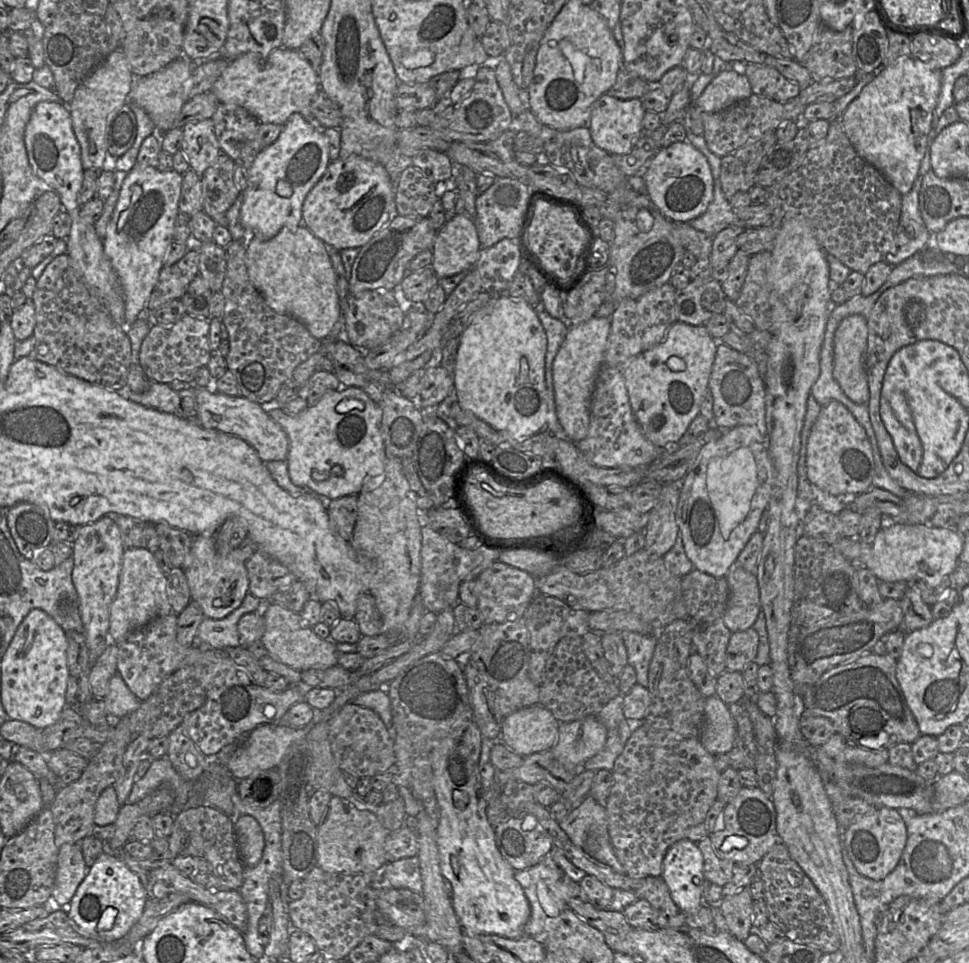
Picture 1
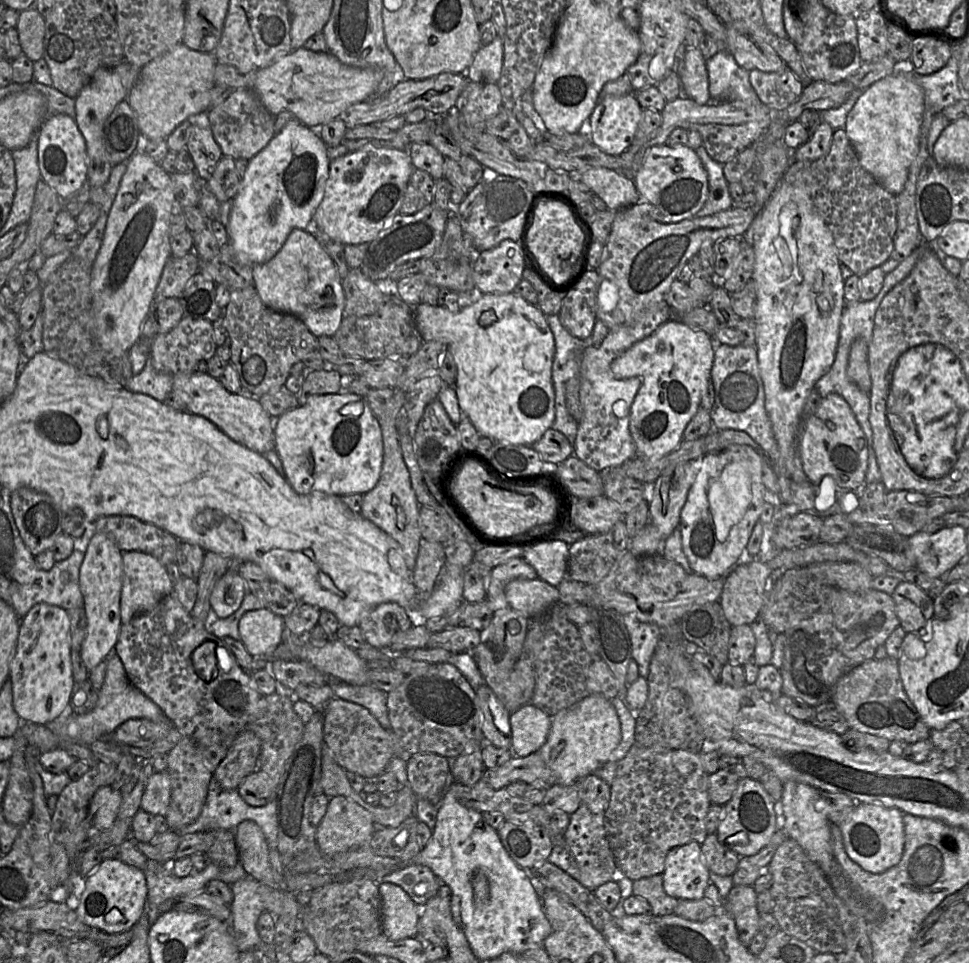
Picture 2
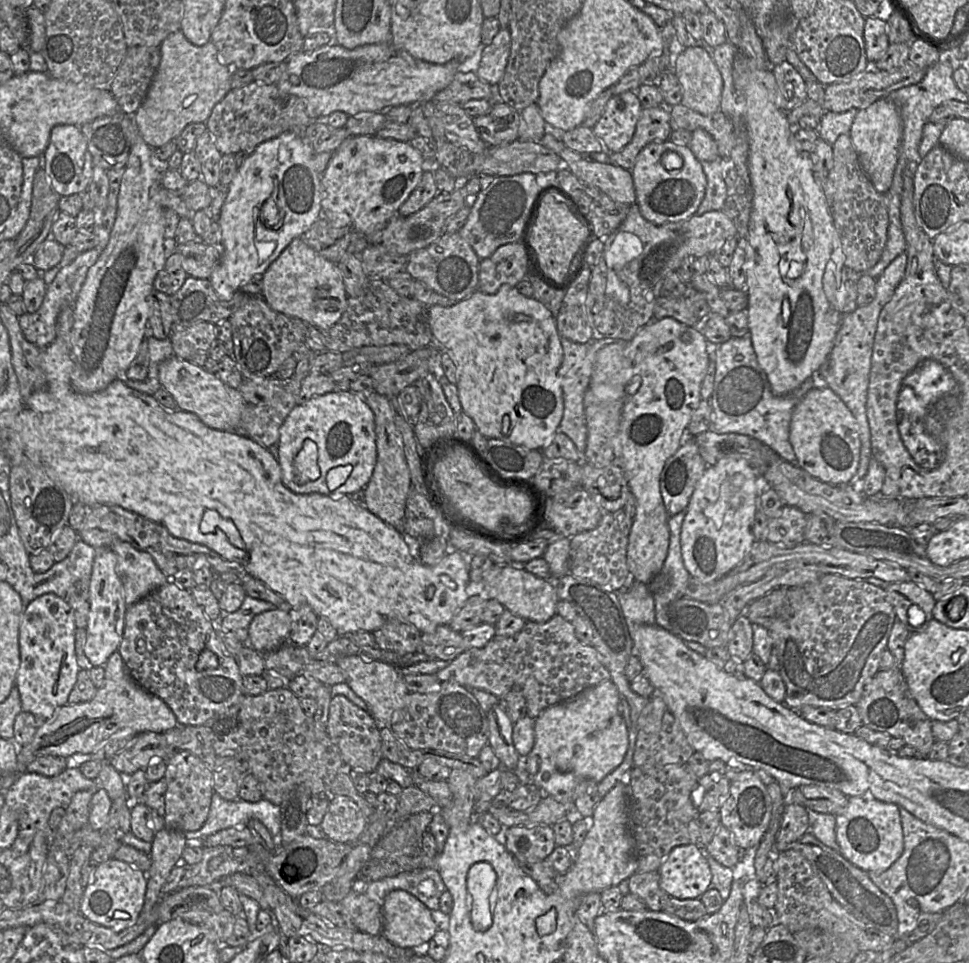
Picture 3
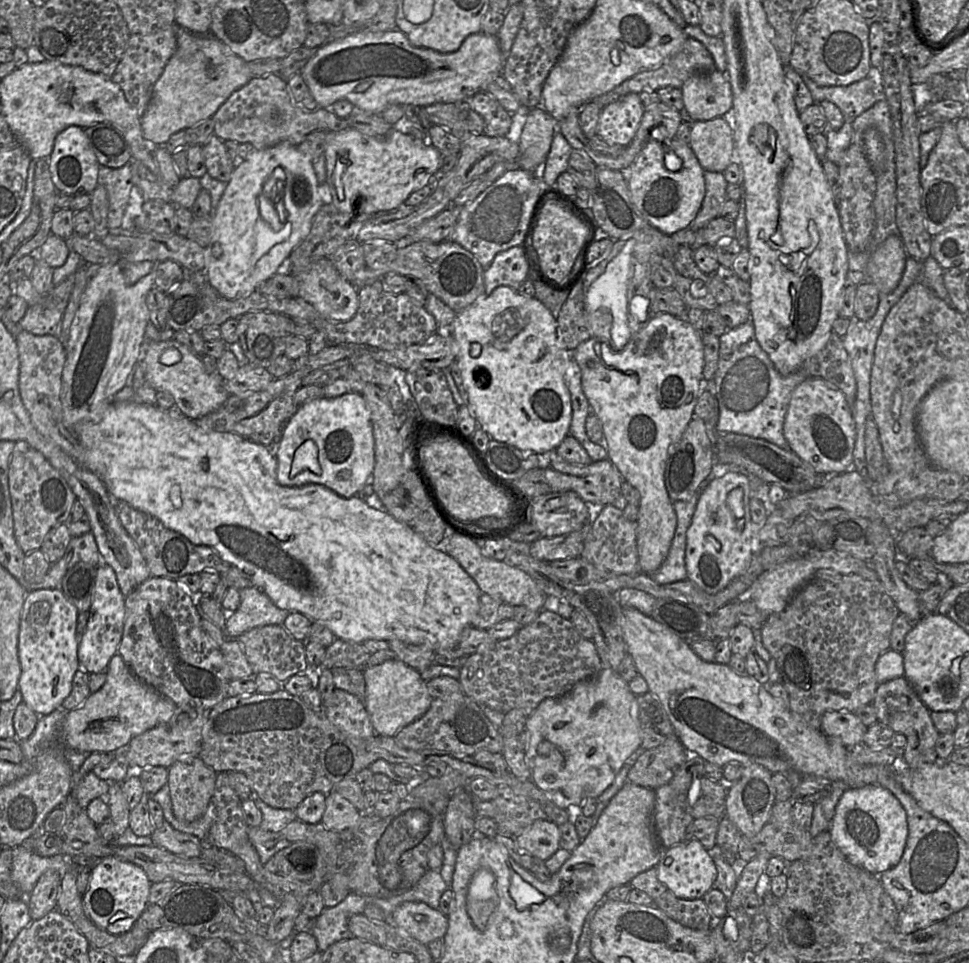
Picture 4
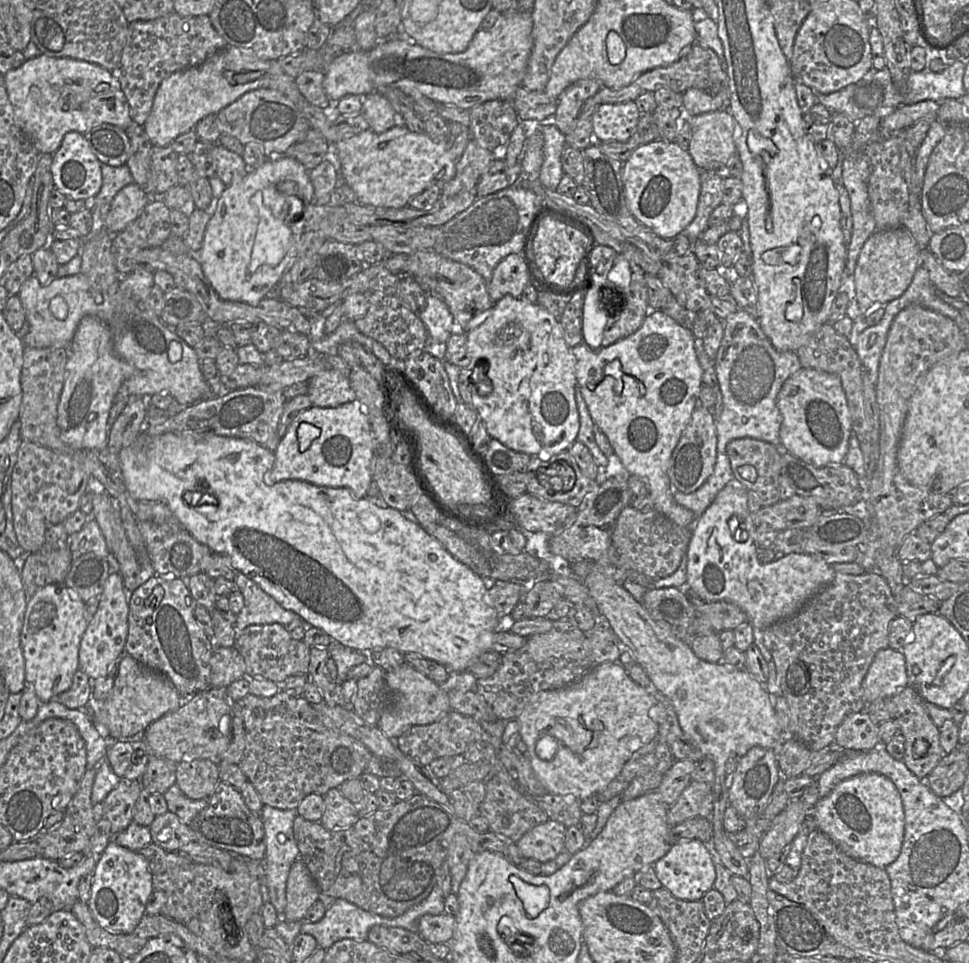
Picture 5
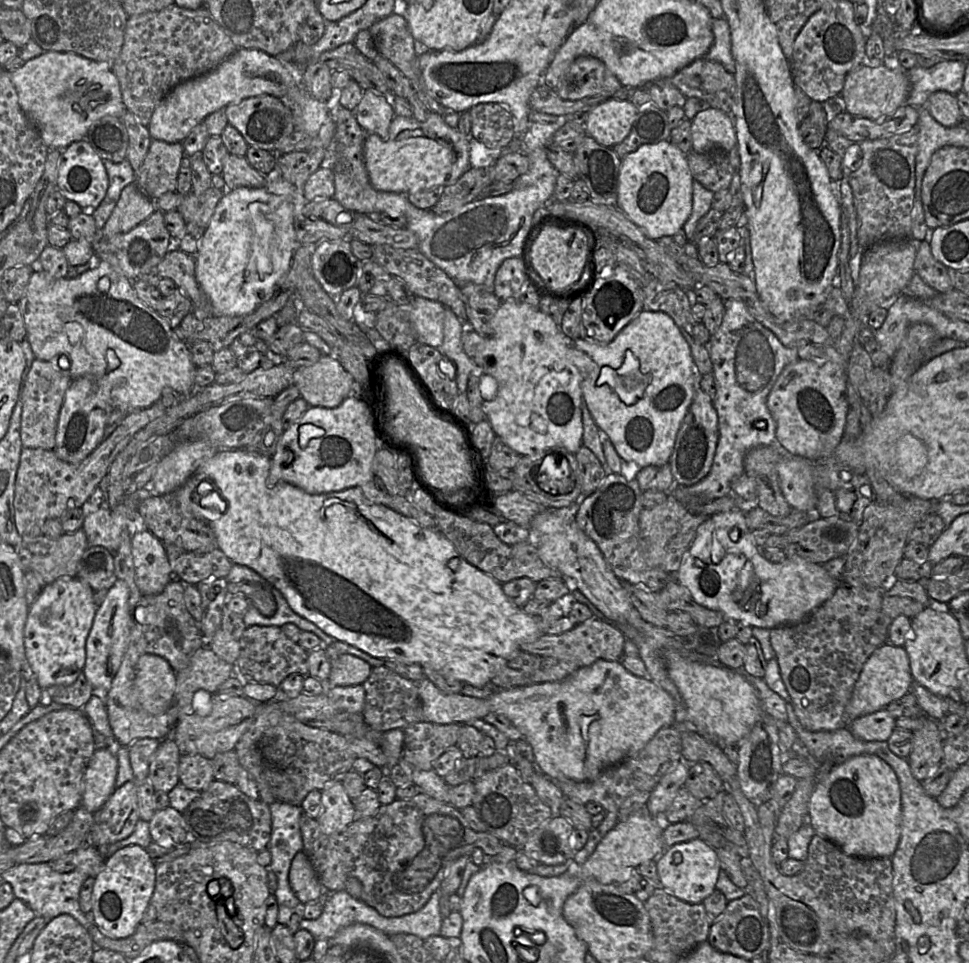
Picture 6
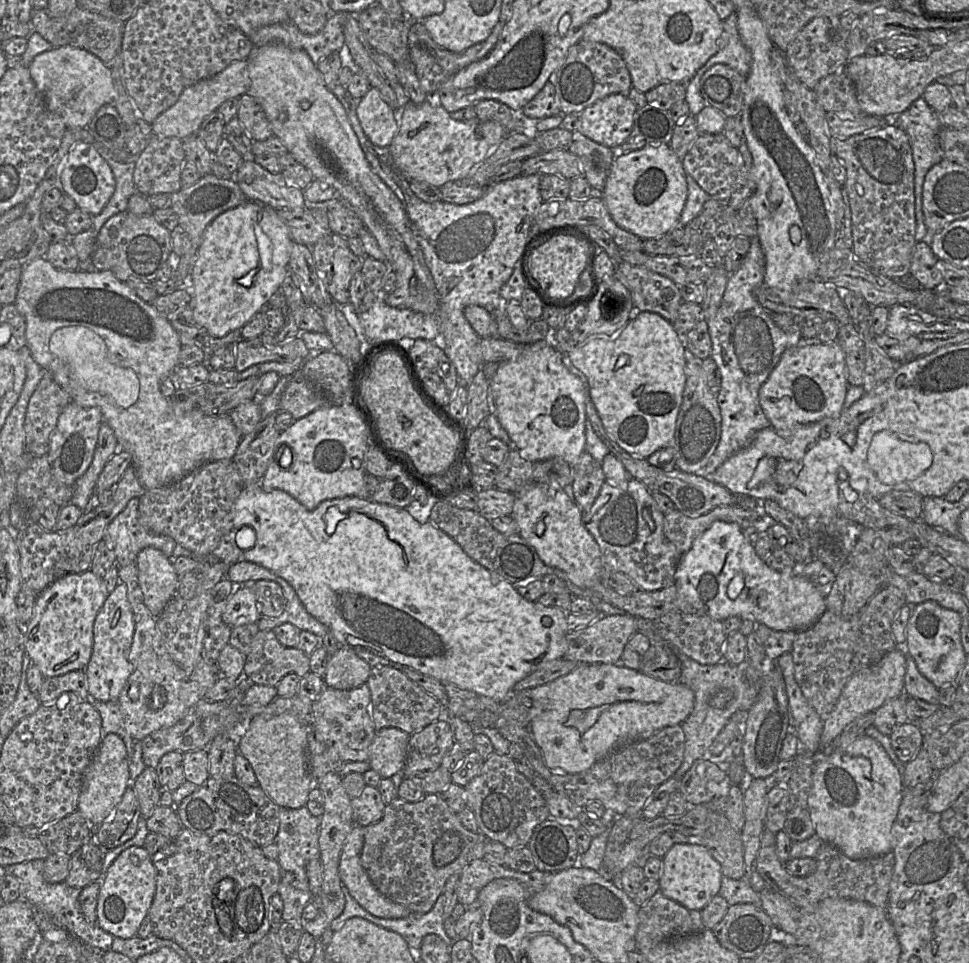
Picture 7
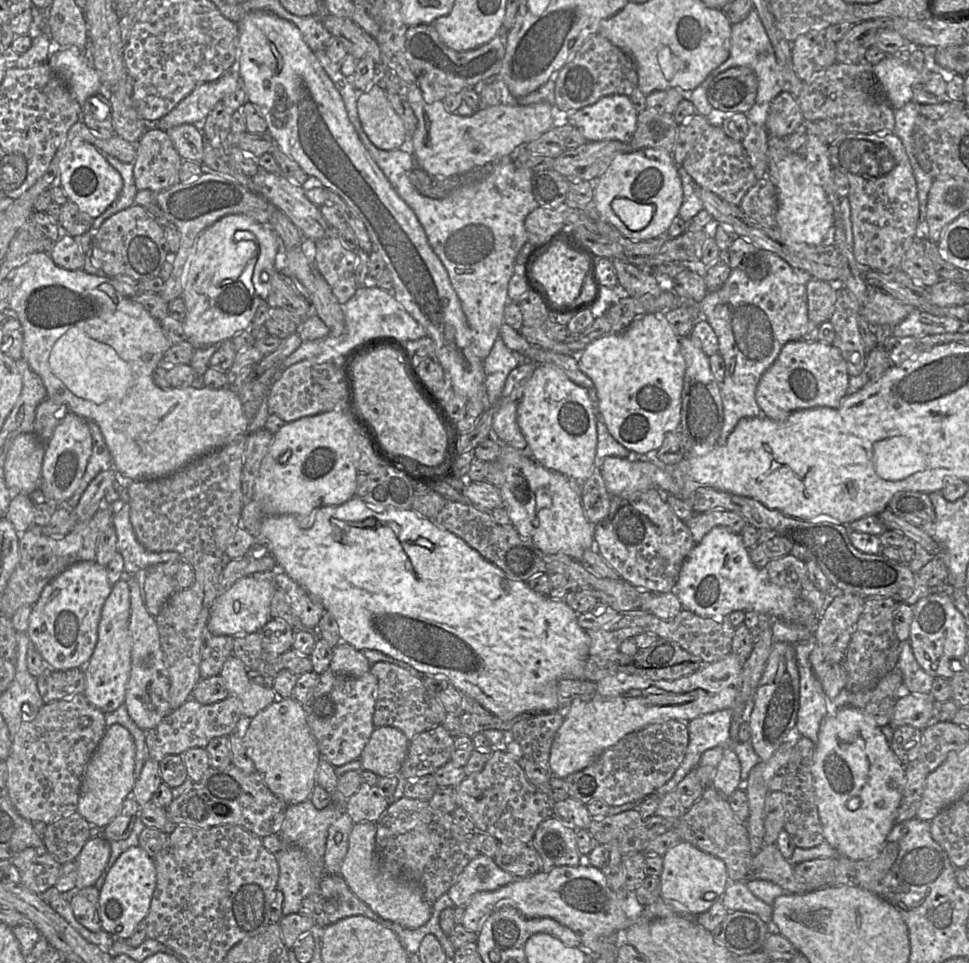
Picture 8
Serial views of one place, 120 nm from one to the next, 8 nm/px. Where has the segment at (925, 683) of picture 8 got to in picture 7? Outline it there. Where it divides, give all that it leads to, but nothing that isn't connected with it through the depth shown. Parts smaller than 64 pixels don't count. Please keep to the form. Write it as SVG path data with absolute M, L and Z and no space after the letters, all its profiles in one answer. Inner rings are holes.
M906 642L897 644L897 648L907 654L907 669L904 679L905 695L931 704L939 704L938 688L919 672L914 659L908 655Z

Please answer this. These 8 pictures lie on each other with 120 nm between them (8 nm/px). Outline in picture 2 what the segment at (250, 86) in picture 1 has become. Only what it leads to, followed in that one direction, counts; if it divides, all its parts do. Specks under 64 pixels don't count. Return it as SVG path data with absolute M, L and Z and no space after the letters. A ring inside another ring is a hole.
M300 47L280 56L268 67L257 69L252 90L270 114L291 112L302 124L316 131L352 104L374 97L380 80L379 71L343 64L329 51L315 52Z

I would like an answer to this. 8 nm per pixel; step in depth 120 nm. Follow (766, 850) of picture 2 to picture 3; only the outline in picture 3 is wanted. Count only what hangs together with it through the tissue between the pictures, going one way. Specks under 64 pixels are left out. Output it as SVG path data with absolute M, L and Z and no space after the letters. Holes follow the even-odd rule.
M795 802L785 807L780 829L776 835L774 853L782 852L789 843L795 842L810 830L809 811Z

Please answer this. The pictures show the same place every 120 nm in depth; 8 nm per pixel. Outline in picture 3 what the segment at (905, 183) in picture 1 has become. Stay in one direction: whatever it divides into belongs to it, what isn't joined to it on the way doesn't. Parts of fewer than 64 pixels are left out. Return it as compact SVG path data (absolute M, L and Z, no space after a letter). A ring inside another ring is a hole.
M881 98L857 112L849 136L861 168L875 189L886 194L890 189L902 141L903 125L897 106L889 98Z

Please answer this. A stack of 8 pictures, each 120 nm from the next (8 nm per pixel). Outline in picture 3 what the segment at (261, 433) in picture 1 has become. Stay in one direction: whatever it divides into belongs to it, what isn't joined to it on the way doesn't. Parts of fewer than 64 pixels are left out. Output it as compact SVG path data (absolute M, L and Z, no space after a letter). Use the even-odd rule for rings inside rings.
M174 355L159 365L158 375L161 387L173 396L179 410L195 414L209 428L236 431L247 405L237 389L224 384L215 374Z

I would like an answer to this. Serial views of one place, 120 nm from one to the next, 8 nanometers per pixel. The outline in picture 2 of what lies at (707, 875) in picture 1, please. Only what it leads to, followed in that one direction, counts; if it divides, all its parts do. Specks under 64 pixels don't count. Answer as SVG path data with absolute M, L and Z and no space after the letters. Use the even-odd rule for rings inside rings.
M716 833L708 834L701 844L702 857L710 872L721 876L732 876L740 856L722 845Z

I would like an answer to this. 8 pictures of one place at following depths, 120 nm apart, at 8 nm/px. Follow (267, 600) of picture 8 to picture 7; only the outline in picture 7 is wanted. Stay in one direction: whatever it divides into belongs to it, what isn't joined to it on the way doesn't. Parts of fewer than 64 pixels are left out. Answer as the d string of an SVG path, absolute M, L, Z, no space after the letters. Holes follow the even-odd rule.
M245 584L234 589L222 613L222 620L232 628L244 624L257 624L261 616L252 586Z

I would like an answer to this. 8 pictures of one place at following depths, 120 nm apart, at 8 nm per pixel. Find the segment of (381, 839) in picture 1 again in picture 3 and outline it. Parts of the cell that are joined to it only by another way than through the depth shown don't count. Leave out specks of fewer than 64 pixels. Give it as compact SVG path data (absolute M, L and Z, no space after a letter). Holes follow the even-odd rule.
M335 796L319 826L323 835L338 843L357 842L368 826L358 805L348 796Z

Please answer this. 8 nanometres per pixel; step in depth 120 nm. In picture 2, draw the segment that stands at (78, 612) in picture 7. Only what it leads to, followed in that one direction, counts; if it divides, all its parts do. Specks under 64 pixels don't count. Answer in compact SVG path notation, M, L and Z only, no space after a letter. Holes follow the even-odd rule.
M38 603L21 619L16 650L9 665L13 707L23 722L48 725L62 713L73 713L70 700L74 680L71 665L70 617L63 608Z

